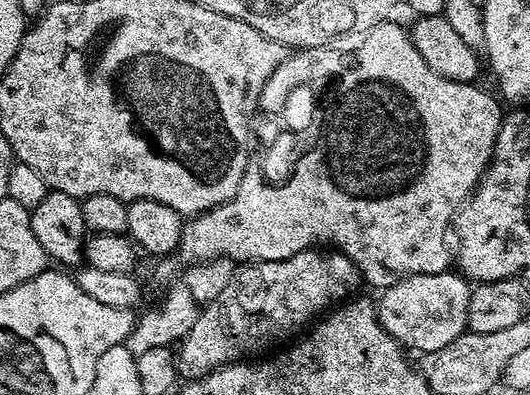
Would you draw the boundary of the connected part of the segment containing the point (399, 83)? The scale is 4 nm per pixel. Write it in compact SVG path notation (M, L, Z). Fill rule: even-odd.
M387 20L376 24L358 42L362 48L362 62L358 62L358 70L346 78L346 98L336 98L333 103L334 111L330 114L330 123L322 134L322 139L311 148L307 154L297 155L291 176L282 185L271 185L266 181L261 169L248 168L240 180L240 188L236 188L236 196L232 196L224 204L206 210L203 214L195 214L183 225L182 239L177 248L179 255L187 258L186 262L193 264L199 260L221 259L225 256L238 264L247 262L275 262L284 260L288 256L296 256L300 252L311 248L333 248L339 254L348 256L352 264L356 264L359 275L366 278L377 288L385 288L396 284L402 278L413 274L444 274L452 266L452 246L446 243L446 233L451 233L452 223L462 208L463 202L474 193L474 187L482 179L490 157L494 155L496 136L502 127L504 110L498 107L499 99L485 94L481 85L468 82L453 82L428 68L424 56L415 48L410 39L410 30L407 27L397 26L394 20Z

